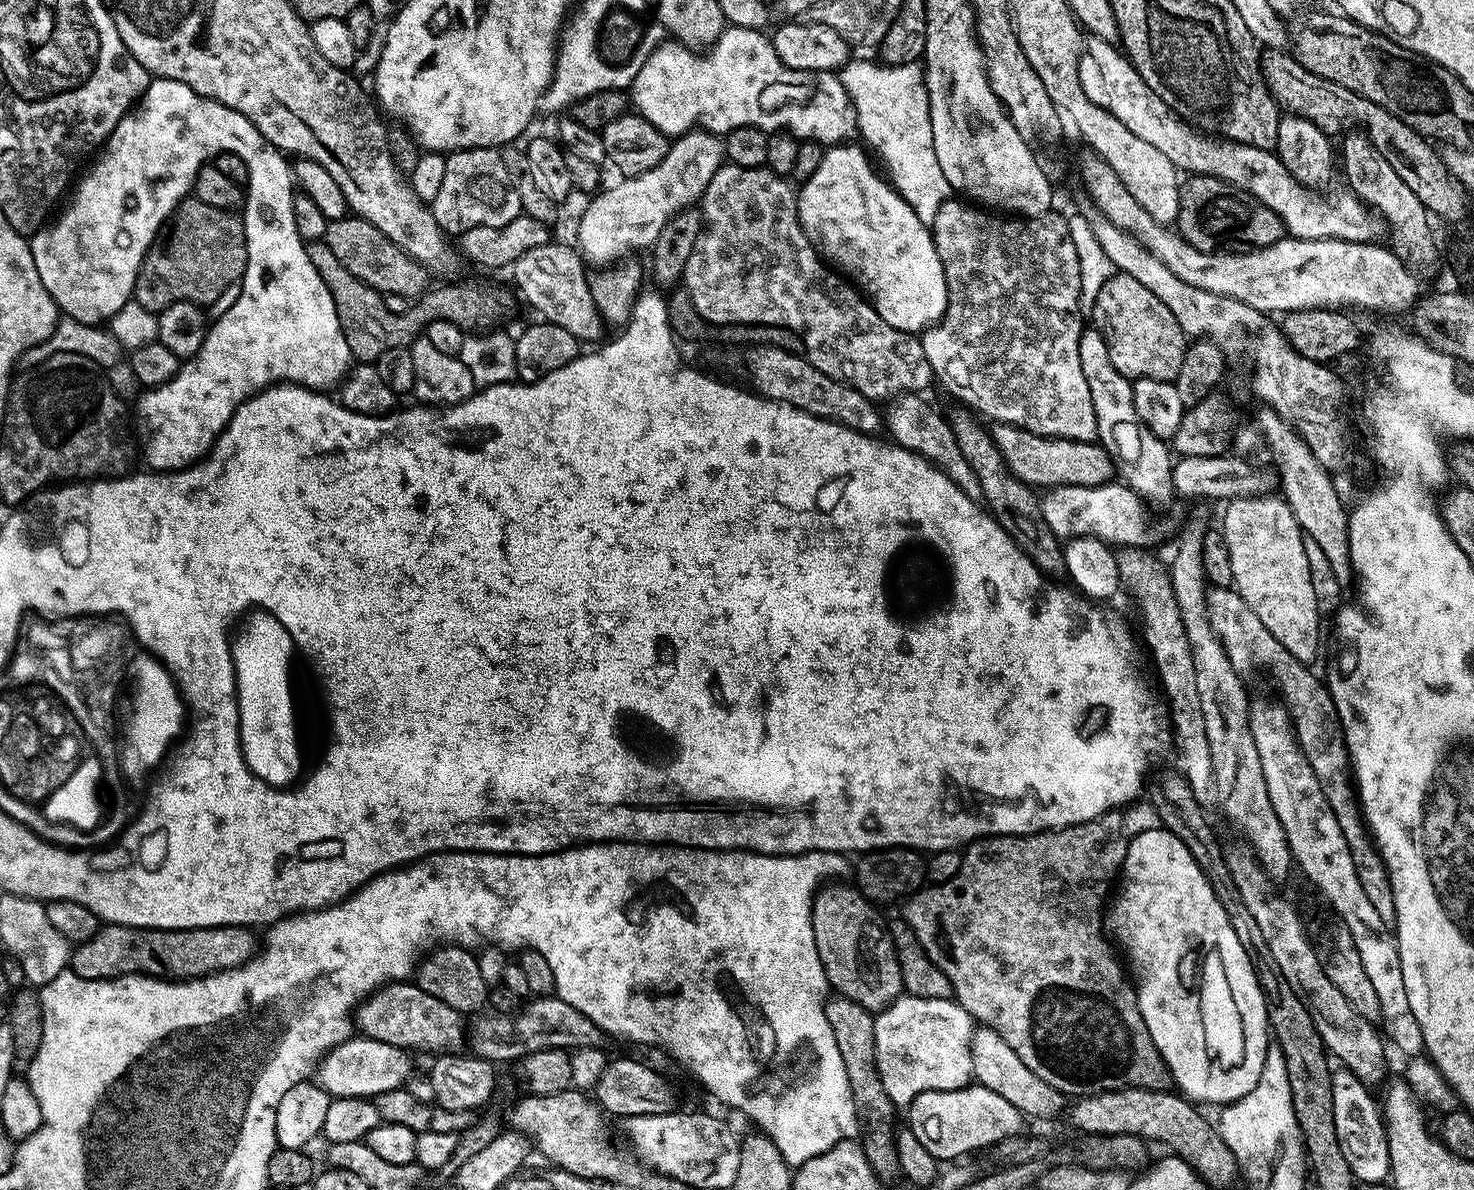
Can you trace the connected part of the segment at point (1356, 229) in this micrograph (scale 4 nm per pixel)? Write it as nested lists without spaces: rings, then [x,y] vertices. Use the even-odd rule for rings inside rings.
[[[1092,38],[1083,45],[1080,53],[1080,81],[1086,98],[1102,106],[1126,130],[1138,134],[1145,142],[1150,142],[1161,154],[1166,154],[1170,162],[1181,173],[1197,176],[1213,176],[1246,190],[1262,206],[1270,206],[1274,214],[1284,224],[1285,233],[1294,239],[1342,239],[1346,242],[1371,244],[1377,239],[1378,220],[1351,190],[1332,192],[1329,196],[1319,196],[1319,191],[1299,184],[1282,166],[1275,151],[1249,144],[1235,144],[1232,140],[1217,138],[1197,130],[1187,120],[1181,120],[1176,113],[1146,86],[1138,70],[1128,61],[1123,51],[1113,43]]]

